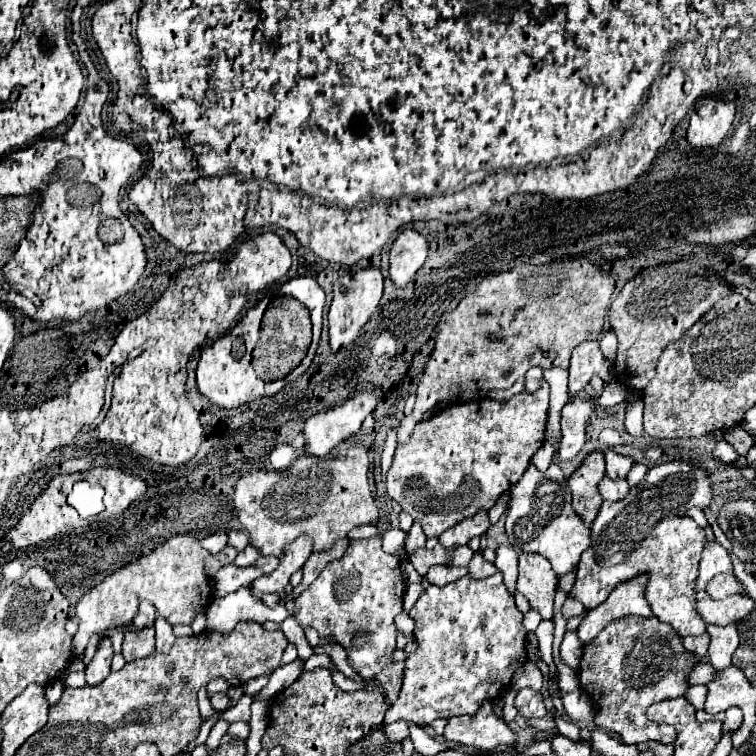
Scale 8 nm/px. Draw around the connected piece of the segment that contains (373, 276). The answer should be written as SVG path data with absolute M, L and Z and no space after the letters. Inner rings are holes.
M364 268L364 270L358 270L354 274L340 276L334 282L334 300L332 300L332 306L328 312L330 350L332 352L338 352L340 348L350 346L358 338L362 326L370 320L370 316L374 314L374 310L380 304L382 284L384 284L384 278L382 278L382 272L378 268Z

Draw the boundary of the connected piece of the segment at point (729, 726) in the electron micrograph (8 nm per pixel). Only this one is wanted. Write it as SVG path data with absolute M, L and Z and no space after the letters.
M728 708L726 710L726 720L724 720L724 732L734 732L742 722L742 710L740 708Z

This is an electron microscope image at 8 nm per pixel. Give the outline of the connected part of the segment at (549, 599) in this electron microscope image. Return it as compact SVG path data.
M520 554L518 568L520 574L518 574L516 590L528 598L530 606L544 620L550 620L556 582L558 582L550 562L540 554Z

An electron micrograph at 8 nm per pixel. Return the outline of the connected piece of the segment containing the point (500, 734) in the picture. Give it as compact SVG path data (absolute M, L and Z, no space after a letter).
M484 700L474 716L450 718L444 730L444 738L468 748L496 750L500 746L516 746L518 734L512 732L504 720L494 714L494 704Z

